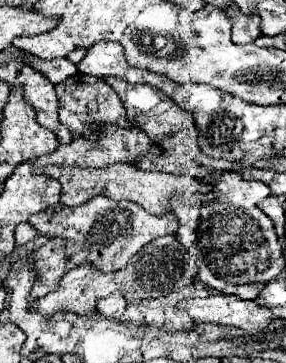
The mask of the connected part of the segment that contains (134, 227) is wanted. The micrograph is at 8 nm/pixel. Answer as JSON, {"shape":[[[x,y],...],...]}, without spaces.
{"shape":[[[95,196],[81,206],[67,208],[63,204],[49,206],[43,212],[33,214],[27,220],[39,236],[45,238],[63,238],[65,240],[65,258],[71,266],[91,264],[99,272],[115,272],[125,268],[125,264],[151,240],[177,232],[177,216],[153,216],[131,204],[127,200],[115,202],[107,196]]]}

